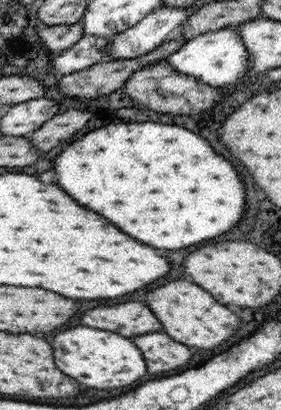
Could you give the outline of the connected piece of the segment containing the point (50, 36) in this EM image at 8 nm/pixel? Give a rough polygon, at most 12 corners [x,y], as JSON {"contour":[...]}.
{"contour":[[81,22],[38,31],[51,56],[74,46],[83,35]]}

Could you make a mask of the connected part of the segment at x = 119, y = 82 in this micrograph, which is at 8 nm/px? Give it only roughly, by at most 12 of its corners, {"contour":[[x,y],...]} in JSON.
{"contour":[[179,35],[133,59],[104,60],[58,78],[63,97],[98,98],[142,66],[161,63],[187,40]]}

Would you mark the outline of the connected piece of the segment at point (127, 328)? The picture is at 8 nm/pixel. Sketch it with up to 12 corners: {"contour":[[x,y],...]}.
{"contour":[[142,302],[92,308],[80,324],[126,338],[162,330]]}

